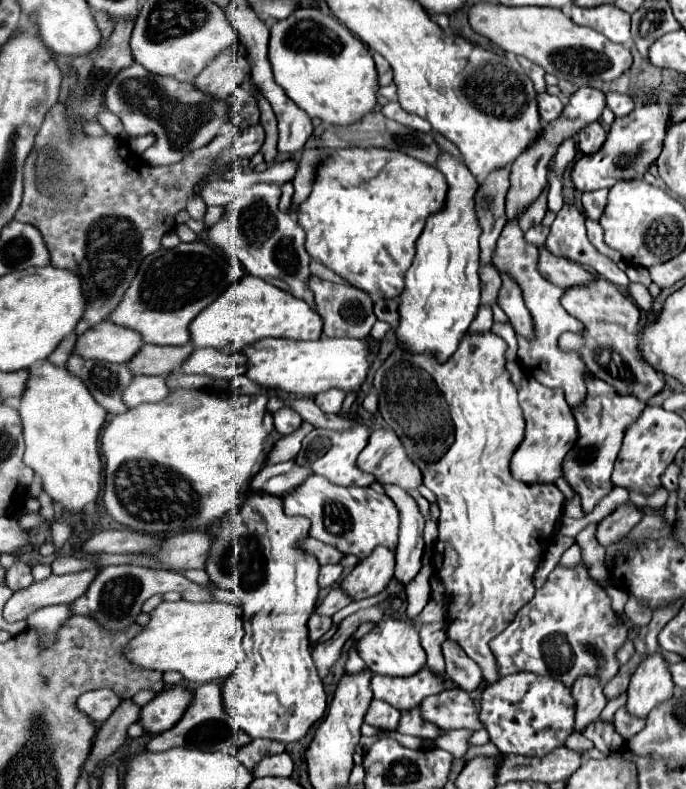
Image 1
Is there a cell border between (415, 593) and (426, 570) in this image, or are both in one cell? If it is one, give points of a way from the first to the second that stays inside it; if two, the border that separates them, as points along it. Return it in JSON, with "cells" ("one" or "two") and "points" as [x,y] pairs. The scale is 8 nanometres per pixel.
{"cells":"one","points":[[422,582]]}

